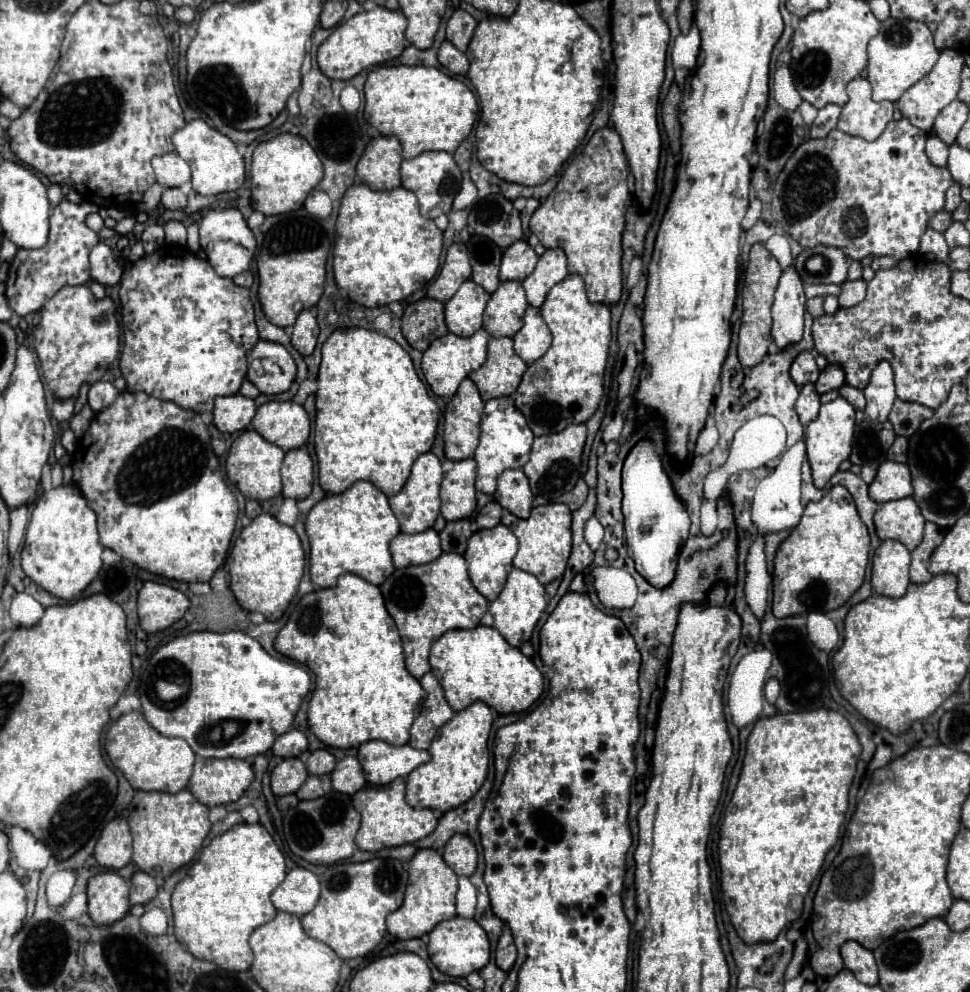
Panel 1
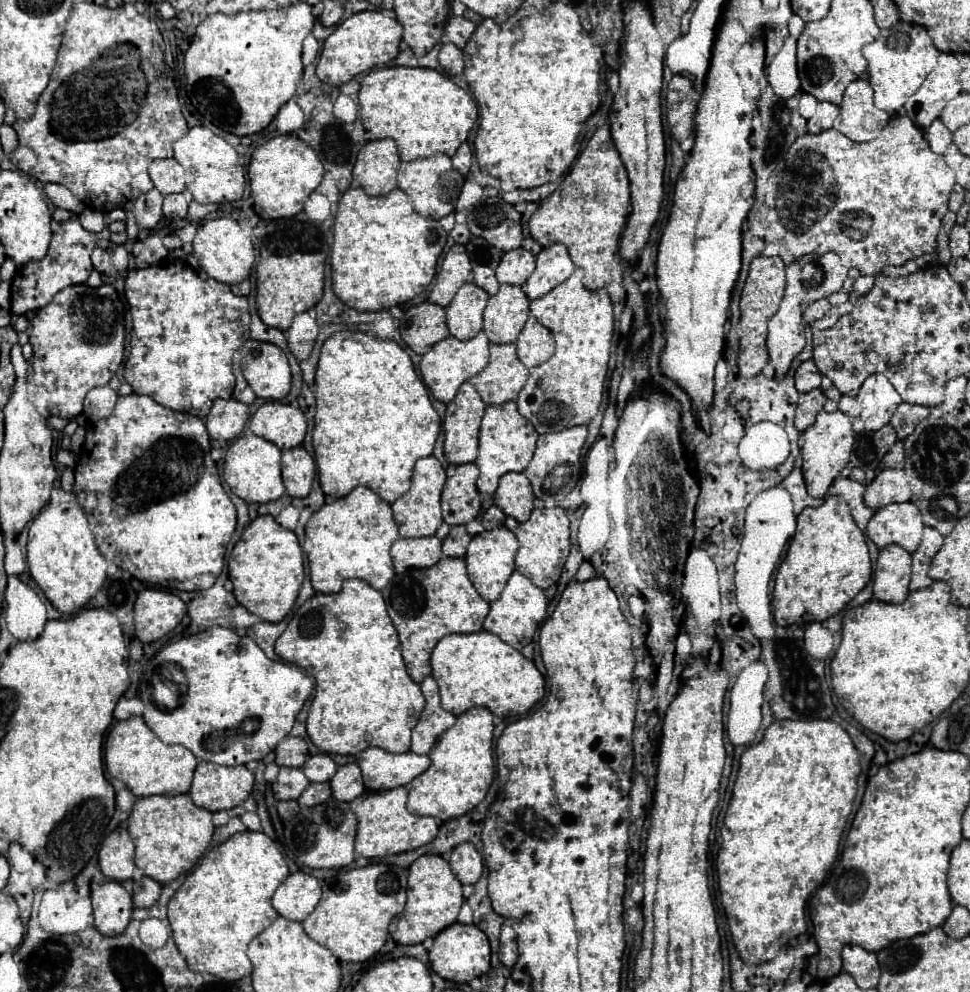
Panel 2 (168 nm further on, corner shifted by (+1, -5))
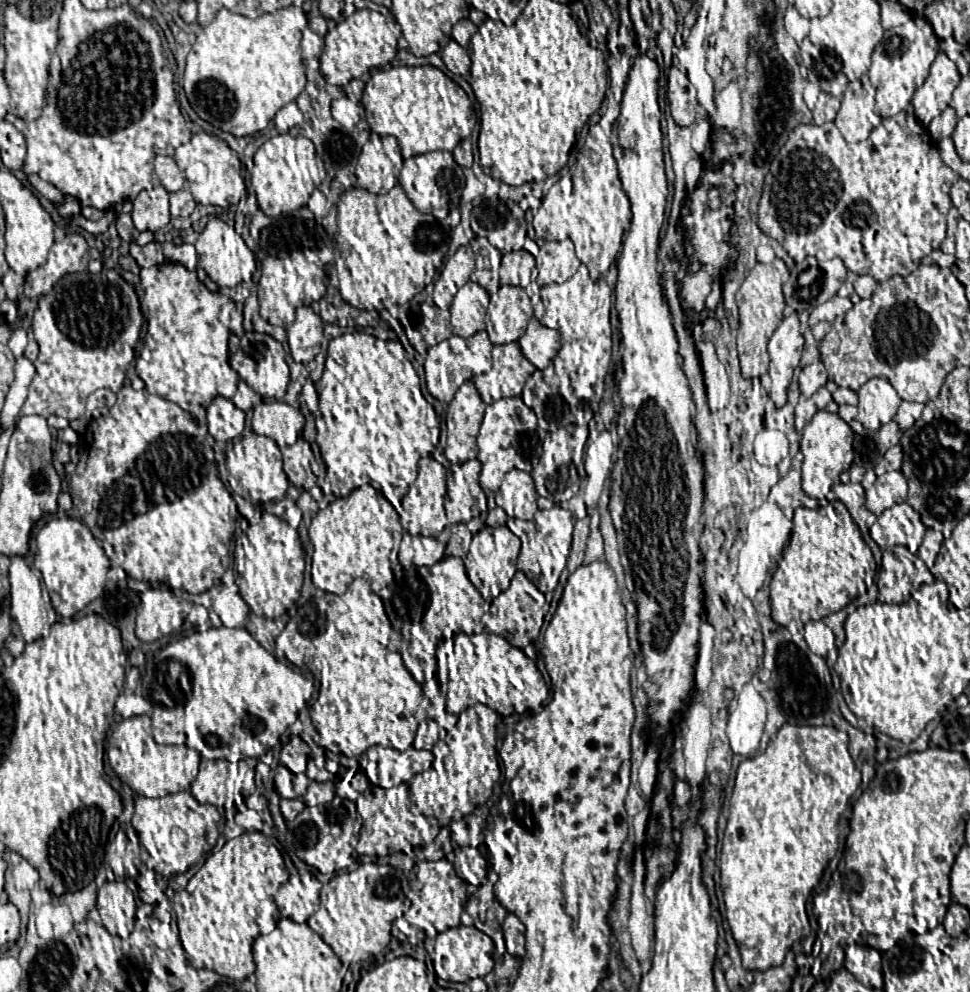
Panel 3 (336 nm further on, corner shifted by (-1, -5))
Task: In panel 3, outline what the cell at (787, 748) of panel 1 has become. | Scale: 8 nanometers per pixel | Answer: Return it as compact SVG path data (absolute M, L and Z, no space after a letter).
M787 723L769 741L765 753L751 757L751 759L745 759L739 765L735 789L733 789L733 797L731 797L731 811L729 811L729 819L727 819L727 829L725 829L725 837L722 840L721 865L719 867L721 867L721 889L723 889L723 897L725 897L725 907L727 907L727 921L729 921L729 927L733 931L733 938L739 945L739 953L741 953L745 969L765 971L769 967L781 965L789 947L795 941L799 941L811 933L805 905L807 897L811 895L811 891L819 883L825 867L829 865L829 861L835 857L835 853L839 849L839 827L837 825L839 825L839 819L849 805L849 799L855 795L859 785L861 785L861 771L855 767L855 761L849 755L849 735L845 731L835 729L835 727L809 727L809 725L799 727L799 725Z

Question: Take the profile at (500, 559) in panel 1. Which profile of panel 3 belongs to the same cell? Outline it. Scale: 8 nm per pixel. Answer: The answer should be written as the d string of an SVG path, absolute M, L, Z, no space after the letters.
M507 525L503 527L483 527L473 535L467 555L463 558L467 576L486 601L491 601L509 587L511 577L515 575L515 561L521 549L521 541L513 535Z

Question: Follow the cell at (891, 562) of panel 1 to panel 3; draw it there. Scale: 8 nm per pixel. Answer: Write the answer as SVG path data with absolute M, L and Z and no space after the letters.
M893 546L885 549L882 554L881 569L878 571L876 585L878 600L882 603L903 603L911 598L913 591L912 581L916 573L914 560L919 559L904 546Z

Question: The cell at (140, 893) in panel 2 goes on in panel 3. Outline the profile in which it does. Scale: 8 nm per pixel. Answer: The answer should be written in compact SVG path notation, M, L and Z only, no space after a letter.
M145 870L136 878L138 885L138 896L144 903L154 905L164 899L165 883L160 880L156 872L152 870Z

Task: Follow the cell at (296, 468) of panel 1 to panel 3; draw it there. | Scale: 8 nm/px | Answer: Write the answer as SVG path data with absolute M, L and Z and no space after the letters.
M301 437L291 447L282 449L283 469L287 479L299 491L311 489L317 483L317 477L311 469L313 457L310 444Z

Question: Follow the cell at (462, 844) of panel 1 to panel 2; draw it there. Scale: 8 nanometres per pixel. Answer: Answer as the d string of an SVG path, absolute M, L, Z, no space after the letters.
M473 843L457 845L449 853L449 865L462 885L473 885L483 873L483 857Z

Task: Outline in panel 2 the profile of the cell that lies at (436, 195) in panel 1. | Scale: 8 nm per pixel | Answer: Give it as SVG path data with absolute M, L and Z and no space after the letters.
M437 153L427 159L417 159L411 163L401 163L399 189L407 193L409 201L413 203L417 213L421 213L421 217L441 219L449 215L455 209L455 201L461 193L463 183L465 183L465 177L451 165L451 157L443 153Z

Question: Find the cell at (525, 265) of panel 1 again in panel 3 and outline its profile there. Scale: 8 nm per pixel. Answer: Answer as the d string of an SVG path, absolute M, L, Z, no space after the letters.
M511 251L501 259L501 285L519 285L527 287L531 271L535 267L535 259L527 251Z

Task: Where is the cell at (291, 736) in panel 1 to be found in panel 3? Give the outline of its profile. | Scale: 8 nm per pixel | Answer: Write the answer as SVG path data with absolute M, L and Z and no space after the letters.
M292 736L282 747L279 763L293 773L305 773L310 752L309 746L300 737Z

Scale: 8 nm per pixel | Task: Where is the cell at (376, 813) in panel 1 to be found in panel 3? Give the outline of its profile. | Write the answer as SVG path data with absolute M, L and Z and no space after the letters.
M401 783L389 790L379 786L369 786L364 795L362 793L356 800L356 810L363 824L355 851L359 855L373 858L403 852L416 862L425 859L423 848L435 844L440 825L434 817L414 815L410 810L411 806L413 805L411 805L408 783Z

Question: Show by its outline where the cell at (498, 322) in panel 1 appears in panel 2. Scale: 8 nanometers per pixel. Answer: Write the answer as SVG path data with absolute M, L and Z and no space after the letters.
M501 285L497 295L489 297L489 307L485 309L485 335L491 343L511 343L519 337L525 321L529 319L529 299L519 285Z

